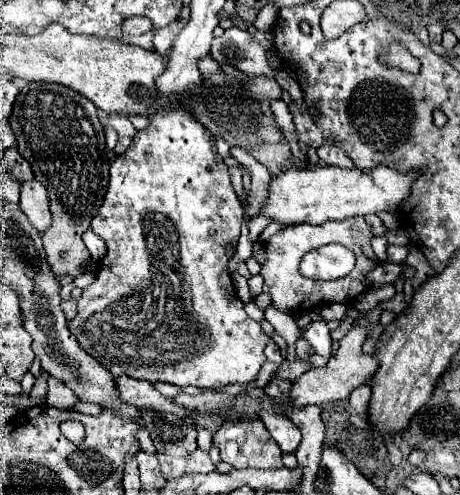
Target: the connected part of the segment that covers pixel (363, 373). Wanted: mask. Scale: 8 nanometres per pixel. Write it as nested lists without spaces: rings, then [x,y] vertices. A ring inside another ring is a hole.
[[[362,325],[352,327],[342,339],[338,351],[328,359],[326,367],[320,369],[310,369],[306,371],[298,381],[292,383],[292,403],[302,407],[302,405],[326,405],[332,401],[348,401],[350,393],[360,387],[368,385],[378,369],[378,363],[374,355],[368,355],[362,351]]]

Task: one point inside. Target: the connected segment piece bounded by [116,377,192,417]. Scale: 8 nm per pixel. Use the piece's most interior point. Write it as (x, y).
(142, 394)

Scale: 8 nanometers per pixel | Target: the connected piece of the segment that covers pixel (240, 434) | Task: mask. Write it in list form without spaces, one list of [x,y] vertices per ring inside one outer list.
[[[260,419],[224,423],[214,441],[220,447],[220,459],[234,469],[282,467],[282,451]]]

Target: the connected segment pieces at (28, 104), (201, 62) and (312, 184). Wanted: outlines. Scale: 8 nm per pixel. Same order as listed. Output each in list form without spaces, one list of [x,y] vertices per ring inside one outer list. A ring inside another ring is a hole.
[[[26,83],[16,101],[8,123],[16,135],[20,155],[30,163],[36,179],[48,189],[50,205],[52,205],[52,219],[54,223],[42,233],[44,251],[48,263],[56,275],[72,275],[78,277],[84,271],[84,263],[90,259],[90,253],[82,241],[82,233],[90,227],[90,219],[96,209],[104,201],[104,193],[108,189],[108,155],[104,143],[104,127],[98,121],[98,109],[80,93],[64,87],[64,85],[48,85],[48,83]]]
[[[202,57],[202,59],[198,59],[198,67],[200,67],[202,75],[206,75],[206,77],[220,71],[220,65],[218,65],[212,57]]]
[[[378,165],[376,169],[340,169],[340,167],[316,167],[316,169],[290,169],[270,181],[270,197],[264,215],[270,215],[278,223],[320,225],[324,221],[340,221],[354,215],[368,213],[398,213],[400,205],[408,199],[410,187],[418,173],[400,173],[392,167]]]

